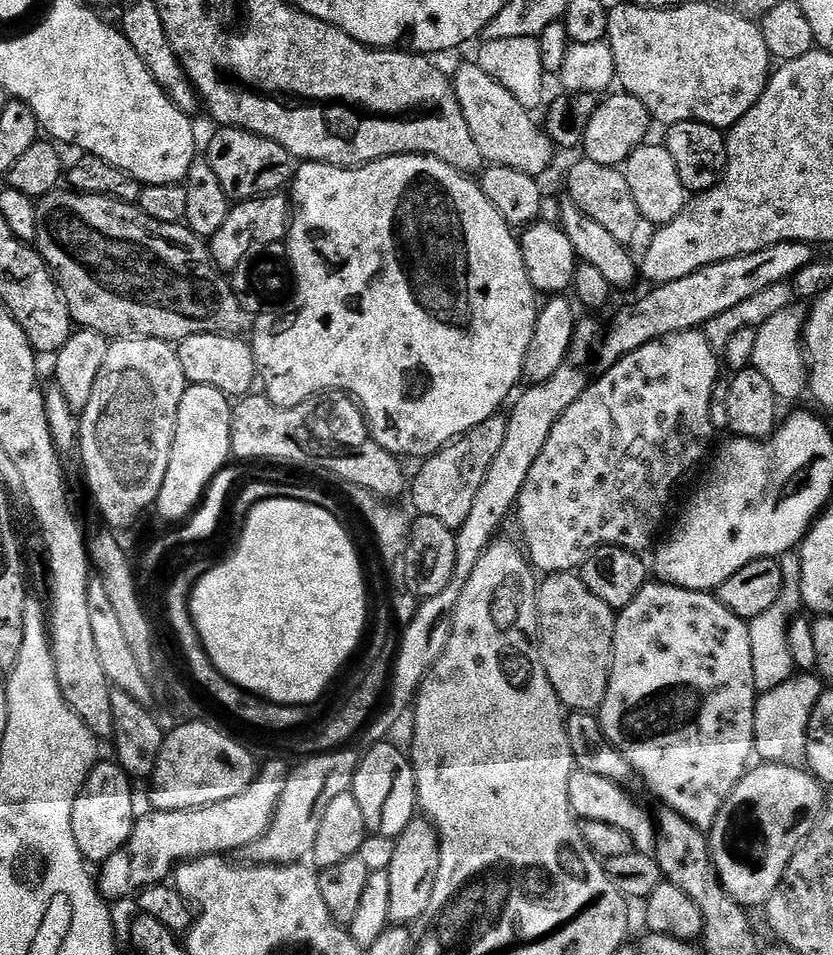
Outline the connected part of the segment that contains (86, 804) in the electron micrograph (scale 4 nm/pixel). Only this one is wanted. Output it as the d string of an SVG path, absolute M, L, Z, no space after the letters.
M97 763L88 775L84 789L74 802L72 811L74 842L78 842L78 850L82 850L84 859L88 862L106 861L110 858L110 854L122 850L122 846L126 846L138 819L136 800L132 797L133 781L119 763L111 763Z

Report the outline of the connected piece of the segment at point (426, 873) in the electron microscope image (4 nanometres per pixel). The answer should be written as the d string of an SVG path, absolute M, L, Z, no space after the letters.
M417 818L406 826L406 830L395 839L394 858L388 867L390 878L389 921L396 926L412 926L415 920L429 915L428 907L434 894L434 882L440 865L440 835L432 821Z

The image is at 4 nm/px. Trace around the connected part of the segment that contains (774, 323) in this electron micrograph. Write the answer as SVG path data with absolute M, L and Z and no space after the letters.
M790 306L786 310L778 310L778 314L774 314L774 318L769 318L767 322L762 322L762 326L756 329L757 338L754 343L754 352L752 356L751 367L758 370L758 374L763 374L766 382L770 382L770 386L774 390L777 401L784 400L800 400L810 388L810 365L806 359L806 349L804 347L804 326L806 323L805 309Z

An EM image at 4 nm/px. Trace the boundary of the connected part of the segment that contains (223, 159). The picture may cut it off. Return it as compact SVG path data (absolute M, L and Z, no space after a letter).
M241 128L215 129L212 141L208 144L206 159L208 165L218 174L218 182L222 182L222 190L226 190L229 201L239 202L252 200L256 196L276 194L280 187L287 185L294 175L294 158L278 142L270 142L270 138L262 138L253 132Z

